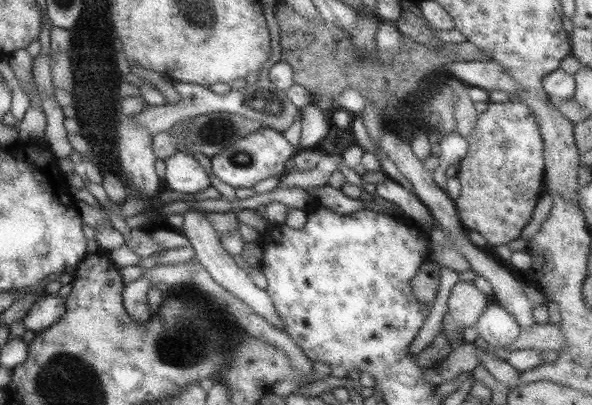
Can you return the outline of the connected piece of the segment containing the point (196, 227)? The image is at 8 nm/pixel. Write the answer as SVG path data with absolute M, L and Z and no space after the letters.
M198 210L189 211L183 214L184 225L179 230L188 237L190 241L190 250L193 252L193 258L197 259L203 267L210 273L210 276L222 288L237 296L242 302L245 302L252 310L265 318L272 326L283 330L283 324L279 314L276 312L271 296L268 291L259 288L254 284L248 271L243 270L240 265L236 264L232 255L222 246L219 234L214 226L208 224L206 216Z

